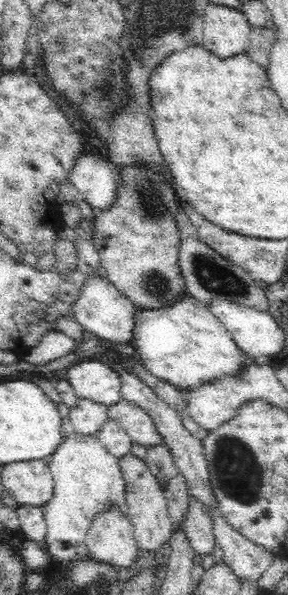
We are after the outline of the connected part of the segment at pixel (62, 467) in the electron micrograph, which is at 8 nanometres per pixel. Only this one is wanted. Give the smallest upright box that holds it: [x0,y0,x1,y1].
[41,433,128,563]

